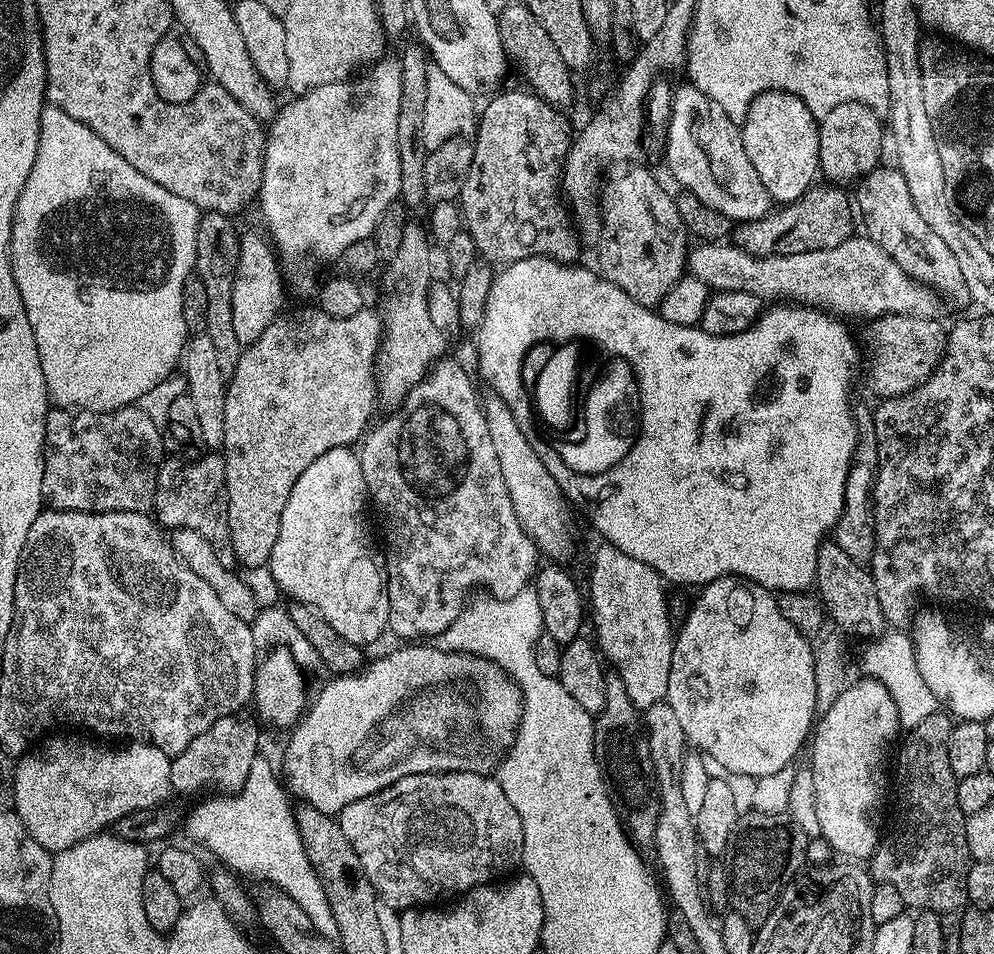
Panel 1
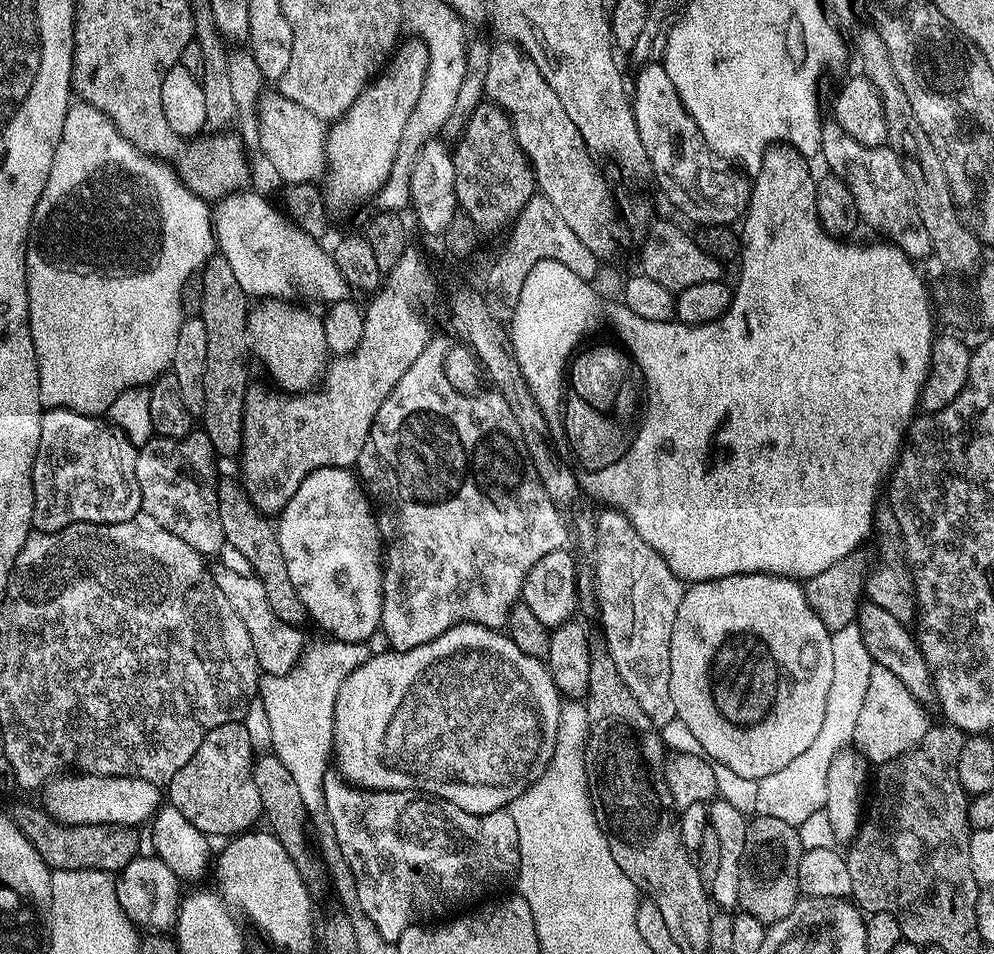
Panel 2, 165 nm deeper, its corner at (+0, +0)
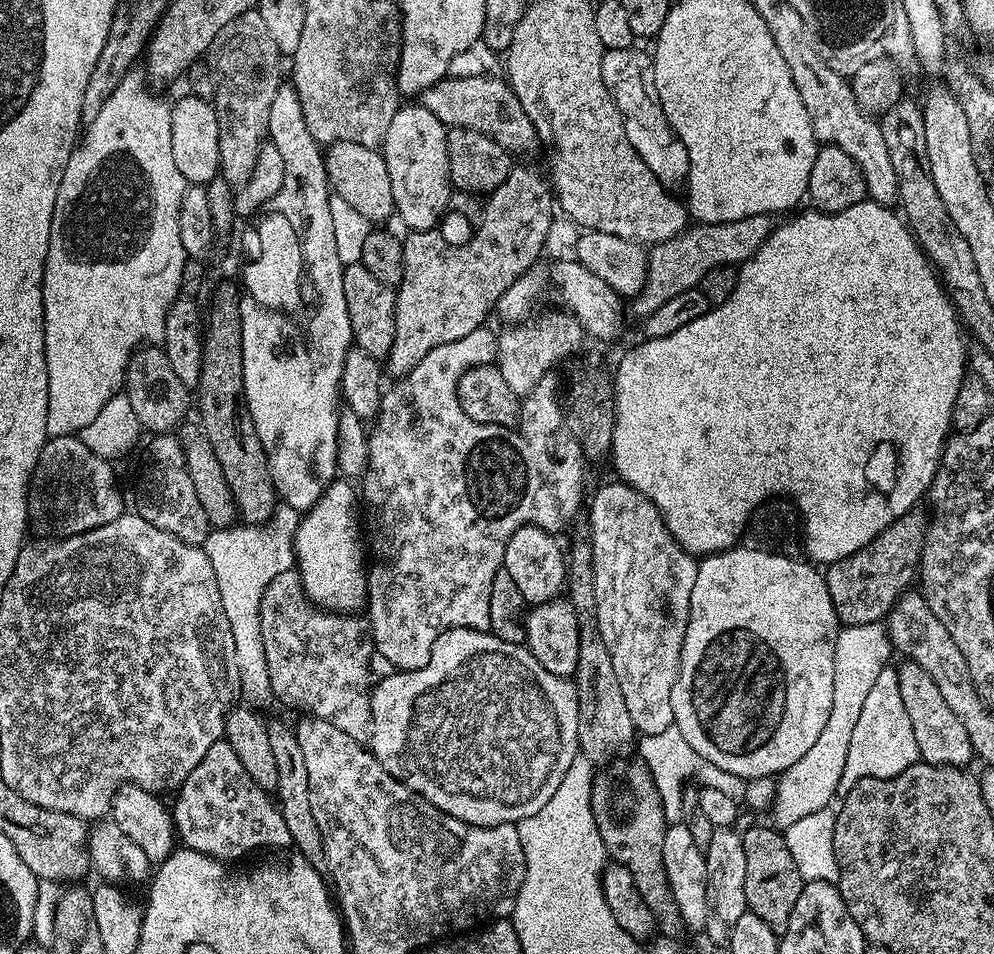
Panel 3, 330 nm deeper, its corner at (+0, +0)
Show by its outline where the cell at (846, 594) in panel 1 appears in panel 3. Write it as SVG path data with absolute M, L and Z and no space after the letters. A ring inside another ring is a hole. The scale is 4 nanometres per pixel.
M904 660L901 665L896 668L898 691L902 694L902 706L906 706L906 714L914 730L914 742L918 742L920 760L925 764L941 764L951 768L968 766L974 760L970 737L966 735L962 722L958 722L957 716L950 711L950 706L946 706L934 678L930 678L930 674L926 674L926 670L912 660Z

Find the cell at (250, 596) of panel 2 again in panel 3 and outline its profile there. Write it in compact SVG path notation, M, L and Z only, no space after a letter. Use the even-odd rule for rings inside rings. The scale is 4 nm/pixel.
M295 567L278 574L266 586L260 621L273 697L301 708L301 713L338 726L350 738L367 741L372 735L369 668L374 653L369 625L359 615L330 612L317 606L304 592Z

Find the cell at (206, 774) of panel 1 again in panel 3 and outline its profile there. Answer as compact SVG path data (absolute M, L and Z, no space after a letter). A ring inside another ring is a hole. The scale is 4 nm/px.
M225 739L206 750L202 762L190 770L175 796L176 805L170 808L172 823L179 843L185 848L225 862L240 862L236 860L259 848L292 848L290 830L273 797L246 774L246 766L238 762L238 754L230 750Z

